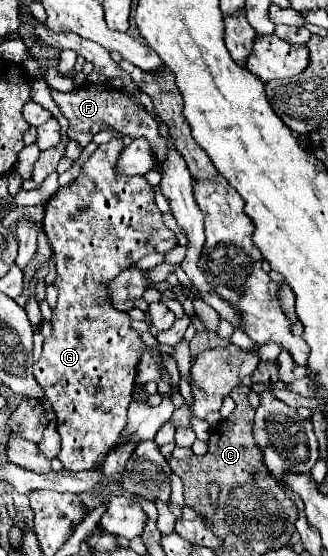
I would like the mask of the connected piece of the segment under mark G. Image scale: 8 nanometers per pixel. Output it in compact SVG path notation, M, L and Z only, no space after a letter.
M121 138L101 144L83 164L79 178L71 186L59 188L57 194L51 196L43 218L43 230L53 246L57 264L55 286L59 300L51 320L53 332L43 340L43 354L33 366L33 376L43 388L57 416L57 432L61 436L61 452L57 458L65 470L73 472L91 470L95 462L101 464L101 460L105 460L107 446L119 440L119 434L127 424L127 406L133 398L135 366L139 364L141 350L145 348L139 334L131 328L129 314L119 314L119 310L111 310L111 306L107 306L105 282L151 252L165 254L177 246L175 234L165 228L161 212L155 206L153 186L149 186L143 176L127 178L115 174L115 158L119 158L119 150L123 150Z

